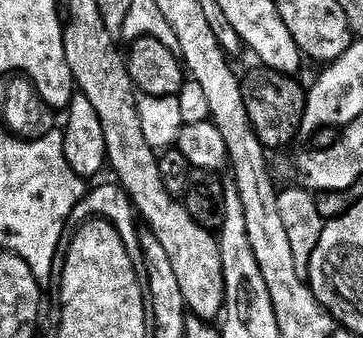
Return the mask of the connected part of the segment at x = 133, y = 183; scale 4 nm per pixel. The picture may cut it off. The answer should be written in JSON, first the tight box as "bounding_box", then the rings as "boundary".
{"bounding_box":[61,16,223,321],"boundary":[[[62,16],[61,34],[63,48],[65,49],[65,61],[69,61],[69,69],[74,86],[78,94],[89,97],[89,105],[93,105],[93,113],[97,113],[97,121],[101,121],[101,133],[105,133],[106,166],[111,167],[114,178],[117,180],[123,192],[131,198],[131,206],[135,208],[138,218],[145,222],[146,230],[161,241],[161,249],[169,257],[173,265],[173,273],[177,277],[177,285],[181,289],[184,308],[194,318],[211,321],[222,312],[223,309],[223,270],[221,269],[221,257],[219,256],[219,244],[216,236],[208,228],[202,227],[187,211],[186,202],[180,201],[171,192],[167,191],[163,184],[162,175],[159,172],[159,161],[156,152],[147,143],[143,132],[143,122],[139,116],[139,103],[137,102],[137,90],[131,82],[127,72],[125,58],[119,53],[116,40],[109,37],[102,19],[69,19]]]}

